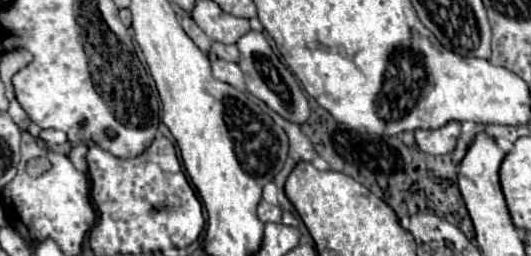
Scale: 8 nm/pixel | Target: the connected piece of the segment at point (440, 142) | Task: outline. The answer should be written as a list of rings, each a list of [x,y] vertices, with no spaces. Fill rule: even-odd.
[[[455,120],[435,130],[415,130],[415,140],[423,152],[441,156],[455,150],[459,134],[461,134],[461,122]]]

